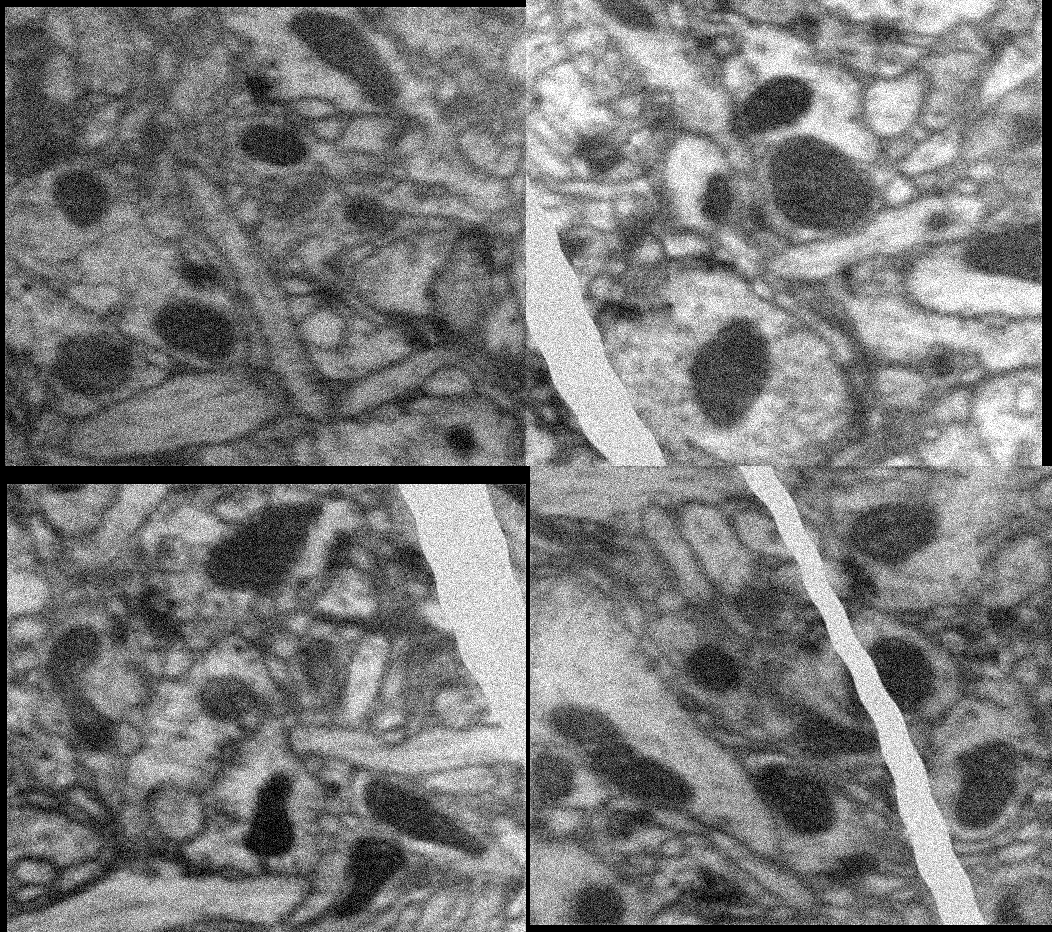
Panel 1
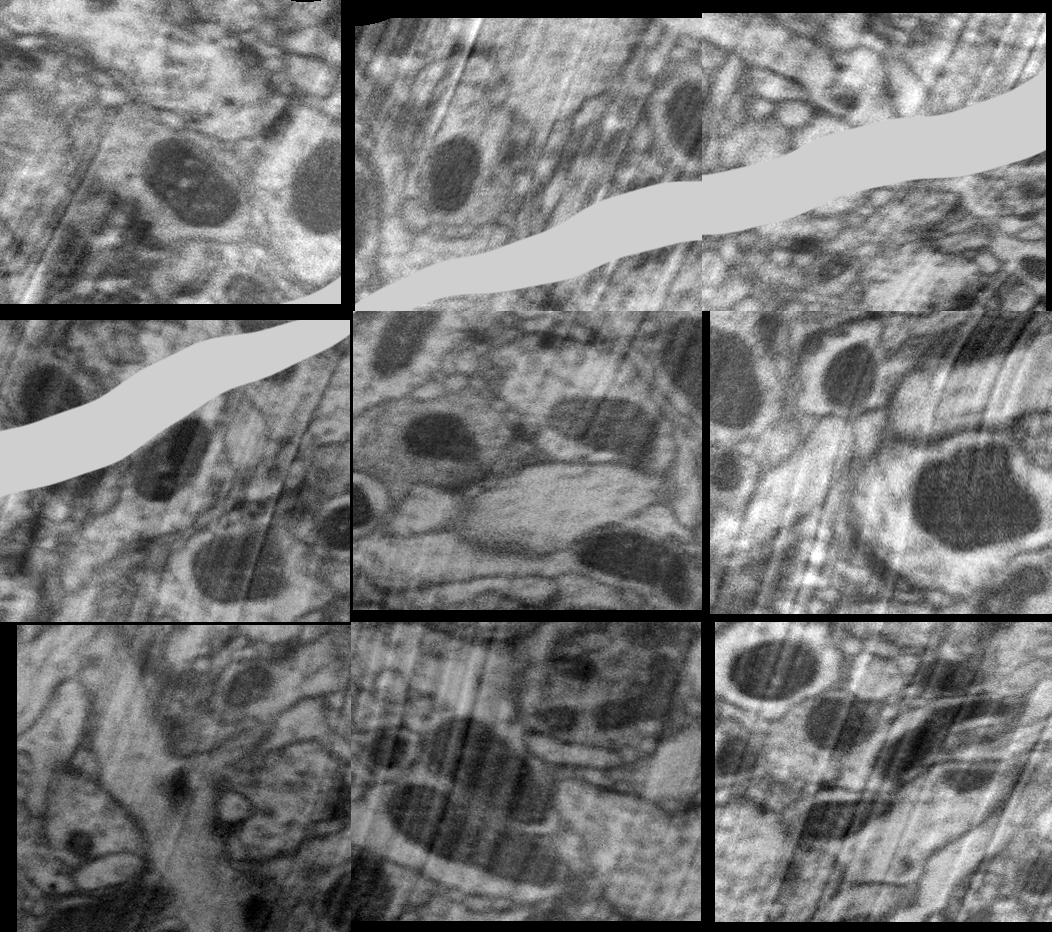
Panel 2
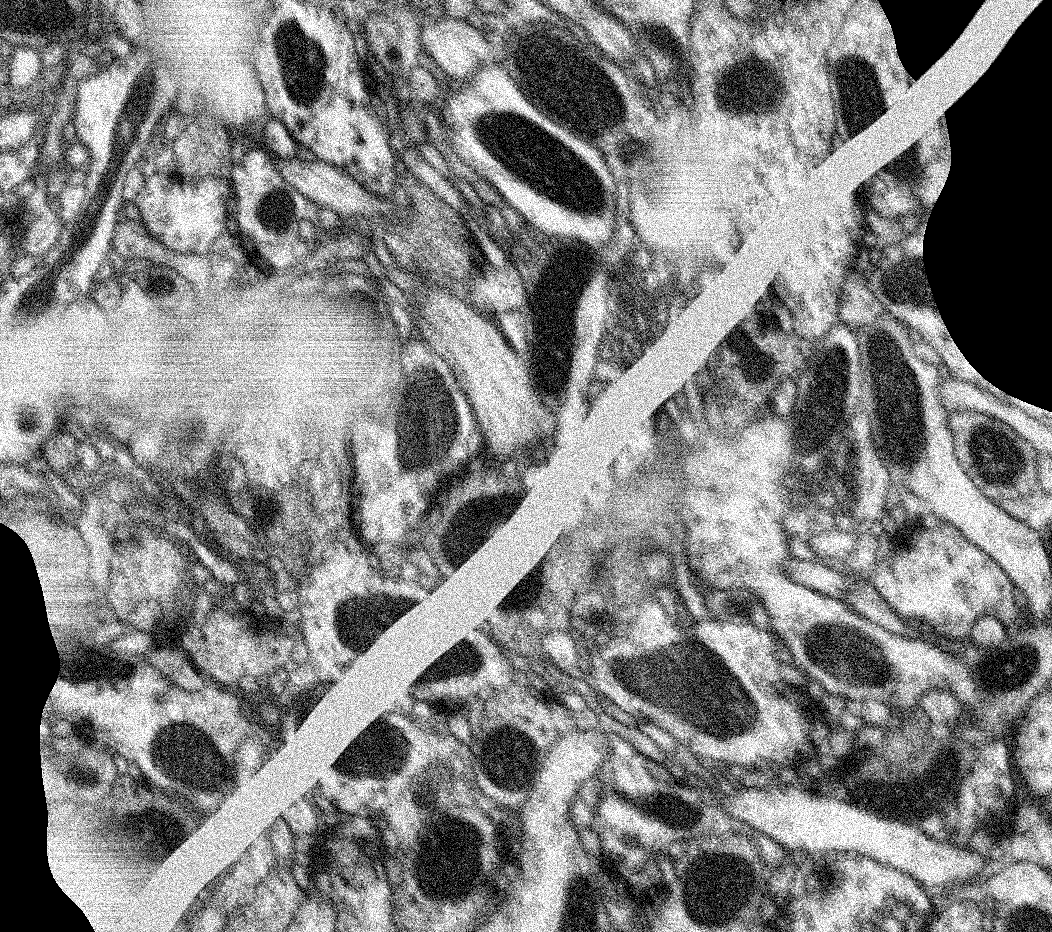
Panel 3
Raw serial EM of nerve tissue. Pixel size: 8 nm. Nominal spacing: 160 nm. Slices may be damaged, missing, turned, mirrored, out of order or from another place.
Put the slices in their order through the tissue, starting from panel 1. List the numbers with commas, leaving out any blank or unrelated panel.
1, 3, 2

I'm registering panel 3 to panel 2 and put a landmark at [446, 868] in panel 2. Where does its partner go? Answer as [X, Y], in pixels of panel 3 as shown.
[928, 392]

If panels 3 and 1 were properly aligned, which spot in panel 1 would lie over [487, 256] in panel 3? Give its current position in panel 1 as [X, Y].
[720, 5]

